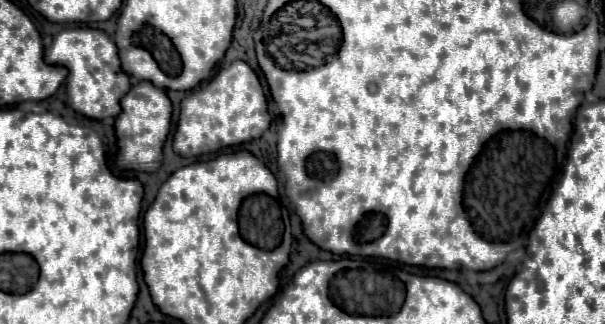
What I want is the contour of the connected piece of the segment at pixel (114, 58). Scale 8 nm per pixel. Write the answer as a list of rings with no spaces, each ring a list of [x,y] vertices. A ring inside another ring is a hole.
[[[68,28],[52,40],[50,48],[44,52],[44,62],[68,70],[68,104],[78,114],[94,120],[114,118],[120,114],[120,98],[128,92],[130,78],[120,70],[118,50],[116,44],[108,38],[108,34],[92,28]]]

